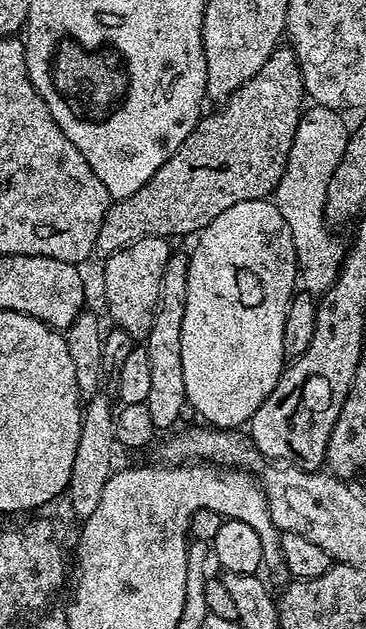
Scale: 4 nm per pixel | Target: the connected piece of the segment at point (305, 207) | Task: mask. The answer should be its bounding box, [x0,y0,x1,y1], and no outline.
[274,105,350,297]

